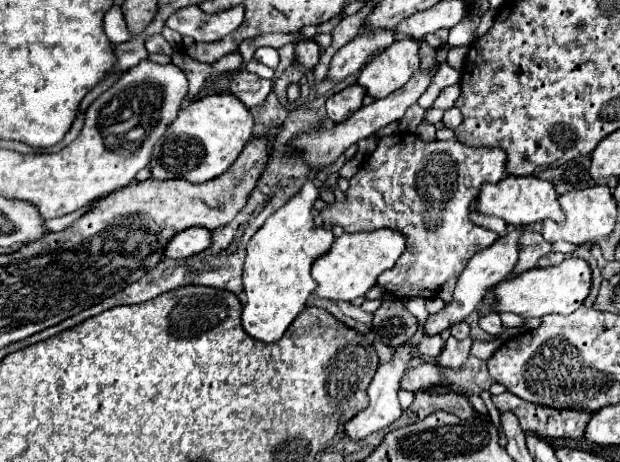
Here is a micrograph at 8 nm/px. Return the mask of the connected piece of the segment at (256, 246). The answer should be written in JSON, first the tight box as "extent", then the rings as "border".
{"extent":[242,170,332,342],"border":[[[314,170],[306,186],[292,196],[280,210],[276,210],[264,226],[250,238],[244,262],[244,292],[246,304],[242,312],[242,326],[254,340],[278,342],[292,320],[306,308],[308,296],[316,290],[318,282],[312,278],[314,262],[324,256],[332,242],[332,230],[316,226],[312,208],[320,198],[320,190],[314,186],[313,179],[320,170]]]}

